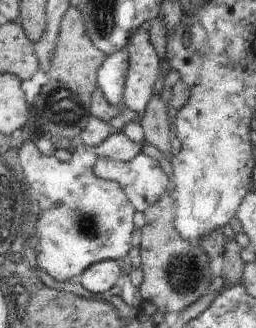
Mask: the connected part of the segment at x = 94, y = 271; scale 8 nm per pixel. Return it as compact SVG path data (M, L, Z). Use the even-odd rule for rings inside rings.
M115 259L96 262L86 268L77 281L92 293L106 293L113 286L121 284L123 275L121 264Z

